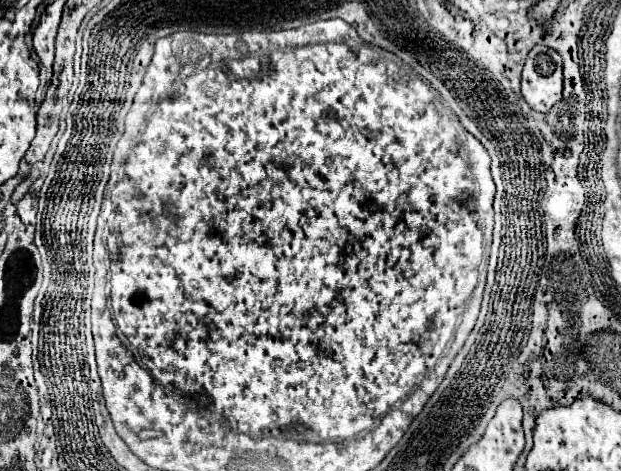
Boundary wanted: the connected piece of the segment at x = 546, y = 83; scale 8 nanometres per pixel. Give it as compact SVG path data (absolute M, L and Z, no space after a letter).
M546 45L530 49L522 71L522 95L526 103L544 113L562 99L562 67L560 53Z

